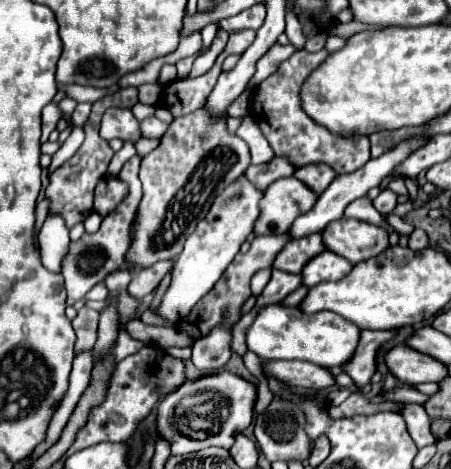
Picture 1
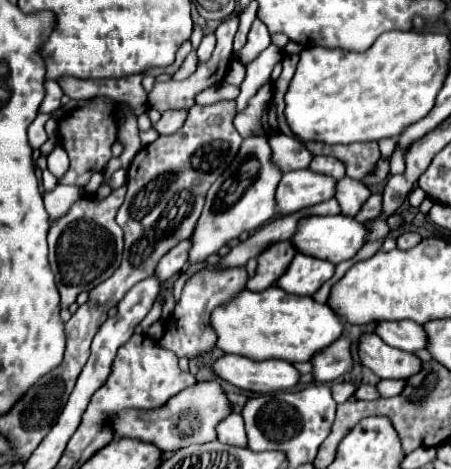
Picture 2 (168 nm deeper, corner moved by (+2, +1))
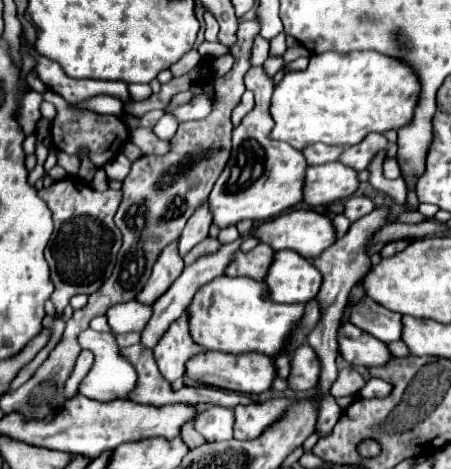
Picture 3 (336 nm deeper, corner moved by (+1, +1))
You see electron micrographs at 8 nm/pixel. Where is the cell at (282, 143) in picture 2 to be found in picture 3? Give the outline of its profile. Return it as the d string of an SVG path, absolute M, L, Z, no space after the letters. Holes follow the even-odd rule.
M314 143L306 149L302 149L302 155L308 165L322 165L322 163L336 161L342 151L344 151L342 147L328 147L324 143Z

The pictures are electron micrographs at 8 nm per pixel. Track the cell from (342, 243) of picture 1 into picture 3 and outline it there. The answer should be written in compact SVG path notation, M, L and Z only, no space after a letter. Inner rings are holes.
M294 209L268 223L262 223L252 233L258 233L258 239L266 241L274 251L290 249L290 251L300 253L306 259L314 259L314 257L322 255L330 245L336 243L336 227L334 227L332 219L328 219L326 215L320 215L312 209Z

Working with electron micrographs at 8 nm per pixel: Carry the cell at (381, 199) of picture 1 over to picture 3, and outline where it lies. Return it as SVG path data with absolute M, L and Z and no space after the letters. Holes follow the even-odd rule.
M354 195L350 199L346 199L344 203L344 215L350 219L350 221L356 221L364 215L368 215L370 211L374 211L374 201L370 197L364 197L364 195Z

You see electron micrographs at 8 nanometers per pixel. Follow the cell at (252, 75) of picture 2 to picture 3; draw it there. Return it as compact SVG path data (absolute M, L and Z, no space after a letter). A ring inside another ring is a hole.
M280 33L280 35L276 35L270 43L270 57L282 57L284 55L284 51L286 51L286 39L284 39L286 35L284 33Z

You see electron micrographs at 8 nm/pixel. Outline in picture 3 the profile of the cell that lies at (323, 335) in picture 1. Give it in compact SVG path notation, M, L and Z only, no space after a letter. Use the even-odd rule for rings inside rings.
M218 277L204 285L190 307L190 335L208 351L224 353L264 353L270 357L280 355L296 329L302 327L306 305L282 305L270 299L268 285L250 281L246 277Z

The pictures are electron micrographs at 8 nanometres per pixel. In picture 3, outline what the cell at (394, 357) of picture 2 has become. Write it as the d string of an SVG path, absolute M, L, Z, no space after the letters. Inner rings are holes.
M344 323L338 331L338 345L342 357L354 367L386 367L394 359L386 343L378 341L376 337L370 337L370 333L358 329L352 323Z

